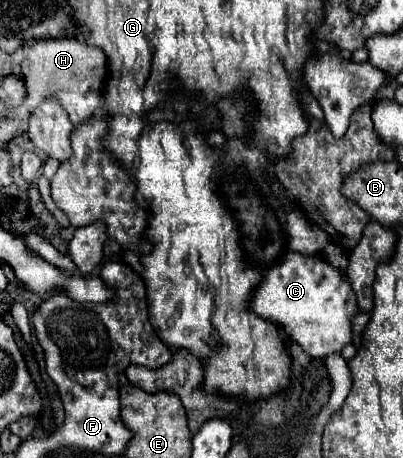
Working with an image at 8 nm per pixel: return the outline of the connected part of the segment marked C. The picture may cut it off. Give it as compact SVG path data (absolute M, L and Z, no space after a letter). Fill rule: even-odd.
M285 252L281 264L275 264L265 270L265 278L261 278L261 286L253 290L253 298L249 300L249 310L257 312L257 316L275 322L291 340L295 340L309 356L325 358L331 352L341 352L345 344L351 342L351 318L357 314L355 294L351 290L349 280L343 280L339 270L329 266L321 256L305 256L299 252Z

